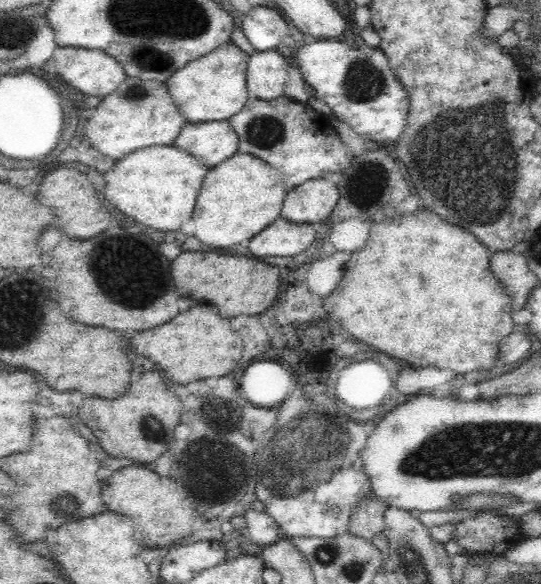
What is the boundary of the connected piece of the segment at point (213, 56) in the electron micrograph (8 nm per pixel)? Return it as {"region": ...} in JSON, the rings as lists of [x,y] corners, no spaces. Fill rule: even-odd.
{"region":[[[231,41],[203,57],[193,59],[164,81],[173,103],[186,122],[228,120],[243,109],[249,98],[246,84],[248,57]]]}

